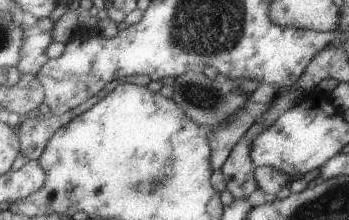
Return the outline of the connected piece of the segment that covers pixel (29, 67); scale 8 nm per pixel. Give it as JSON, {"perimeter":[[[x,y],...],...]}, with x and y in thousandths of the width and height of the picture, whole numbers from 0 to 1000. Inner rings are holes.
{"perimeter":[[[143,145],[69,168],[60,209],[60,268],[49,300],[60,341],[106,345],[117,300],[140,273],[129,236],[149,186]]]}

